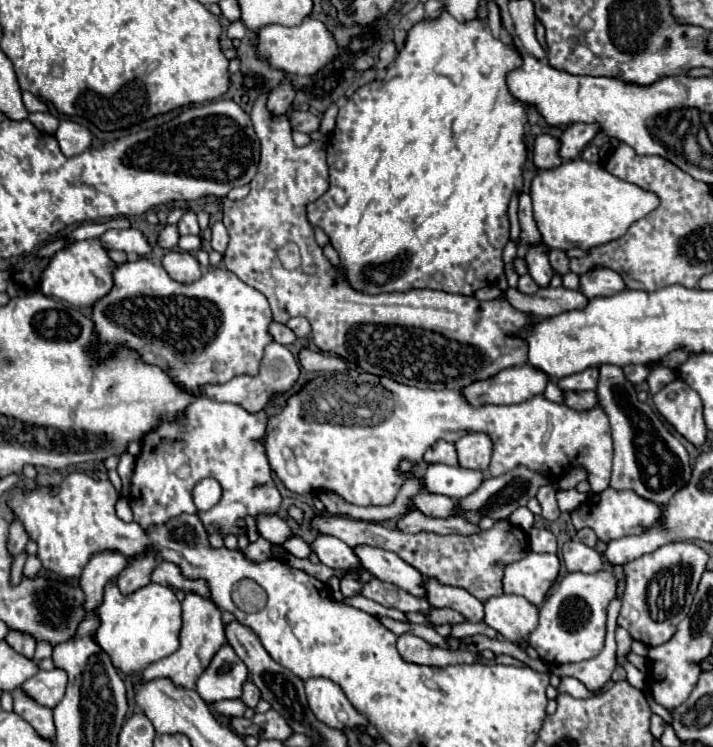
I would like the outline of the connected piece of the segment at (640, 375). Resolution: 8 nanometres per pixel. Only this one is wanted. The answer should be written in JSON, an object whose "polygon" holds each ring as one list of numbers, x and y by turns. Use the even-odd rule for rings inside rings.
{"polygon":[[633,365,625,367,625,375,627,375,627,379,629,379,631,383,635,383,635,385,643,383,643,381,647,379,649,371,651,371,651,369,649,369,647,365,645,365,645,367,633,367]]}

